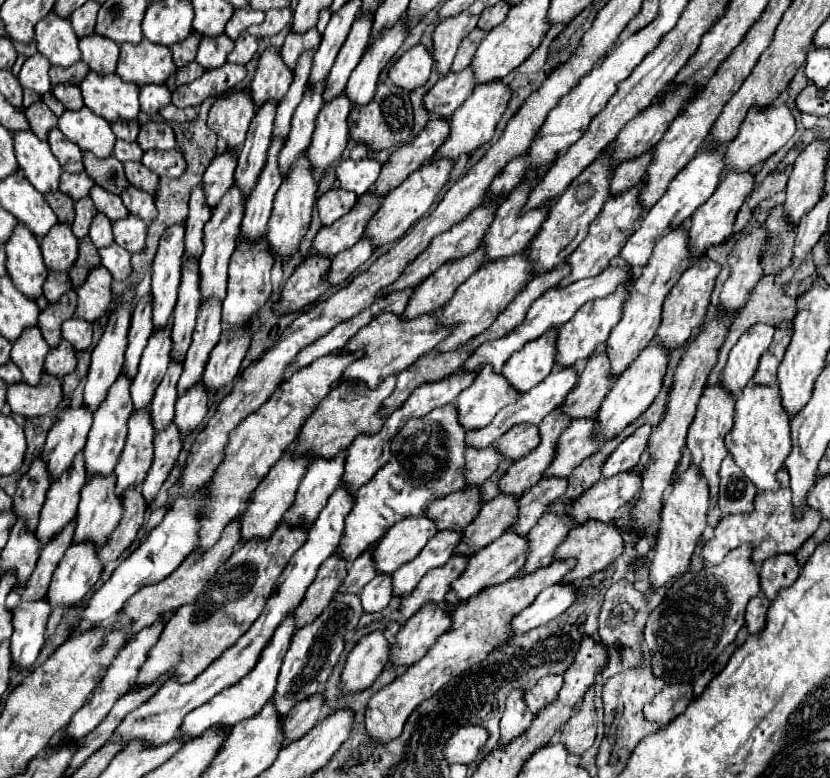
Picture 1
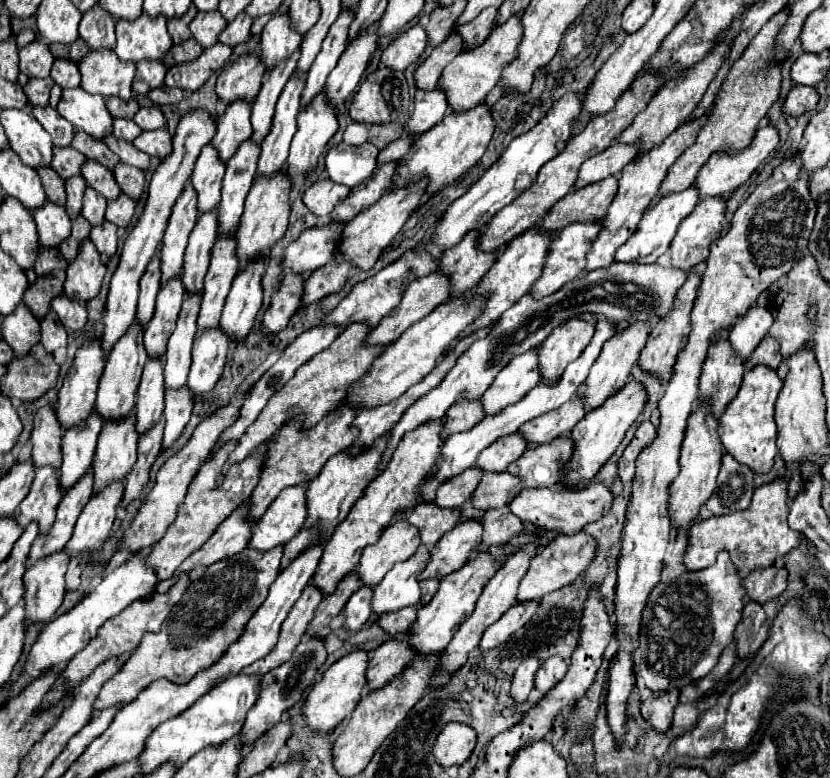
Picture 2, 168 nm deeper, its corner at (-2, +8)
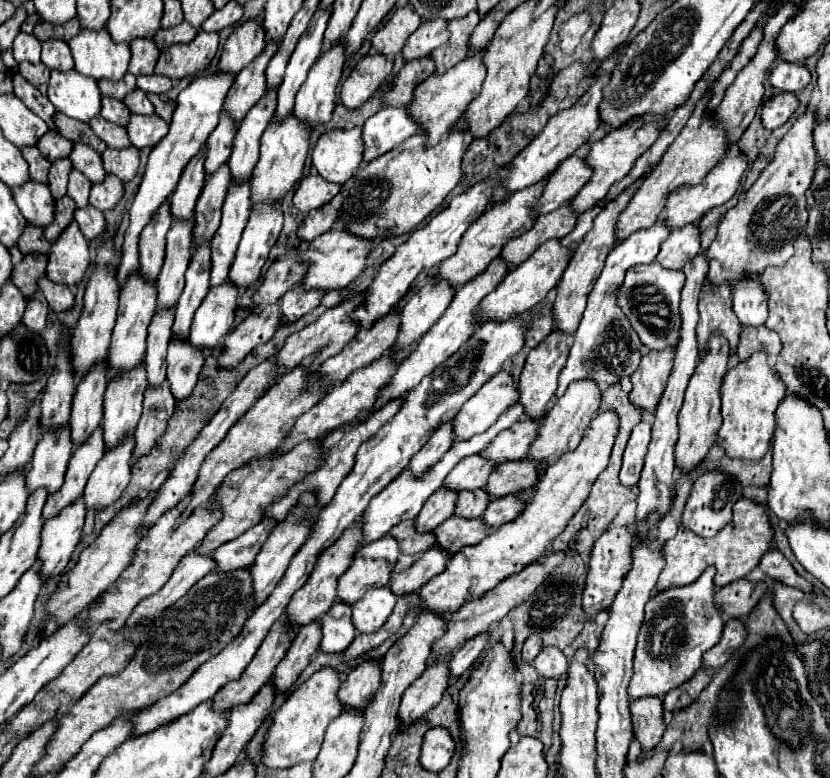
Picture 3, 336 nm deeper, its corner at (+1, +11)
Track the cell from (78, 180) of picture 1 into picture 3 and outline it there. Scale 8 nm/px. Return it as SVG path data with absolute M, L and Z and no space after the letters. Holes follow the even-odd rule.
M47 131L45 139L41 139L41 143L37 145L41 155L49 161L57 161L61 157L69 157L73 151L73 143L65 137L61 137L57 131Z

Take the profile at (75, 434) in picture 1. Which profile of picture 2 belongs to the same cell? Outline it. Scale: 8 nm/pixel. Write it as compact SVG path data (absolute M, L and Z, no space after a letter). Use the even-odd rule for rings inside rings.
M94 338L90 342L84 342L82 348L78 348L74 364L68 370L68 374L64 378L64 384L62 384L60 392L58 392L56 414L58 414L58 420L60 420L64 430L68 430L74 424L80 424L82 420L88 418L88 414L90 414L90 410L94 408L94 402L96 402L96 388L98 388L100 372L104 372L104 364L106 364L106 360L104 360L102 344L100 344L98 338Z

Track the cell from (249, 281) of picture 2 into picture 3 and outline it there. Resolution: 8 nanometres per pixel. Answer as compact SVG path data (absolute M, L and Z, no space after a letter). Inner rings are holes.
M279 207L257 209L257 213L251 213L229 273L229 281L235 287L245 291L261 277L261 269L269 257L269 249L277 241L281 227L283 213Z

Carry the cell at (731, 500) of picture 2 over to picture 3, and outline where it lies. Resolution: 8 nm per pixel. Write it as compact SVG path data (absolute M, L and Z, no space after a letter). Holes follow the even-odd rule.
M713 469L713 471L705 471L703 475L697 477L697 481L693 483L689 501L685 505L683 511L683 525L689 527L691 531L695 531L701 537L713 537L717 535L725 523L731 521L733 517L733 505L737 503L737 499L741 499L743 495L743 487L739 483L739 479L735 475L729 475L721 469Z

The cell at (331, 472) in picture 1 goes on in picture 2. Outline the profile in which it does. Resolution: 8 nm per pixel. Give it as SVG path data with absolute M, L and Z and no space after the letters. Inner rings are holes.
M298 484L296 488L286 488L280 492L268 512L252 526L248 548L268 552L296 536L308 514L306 486L308 484Z

